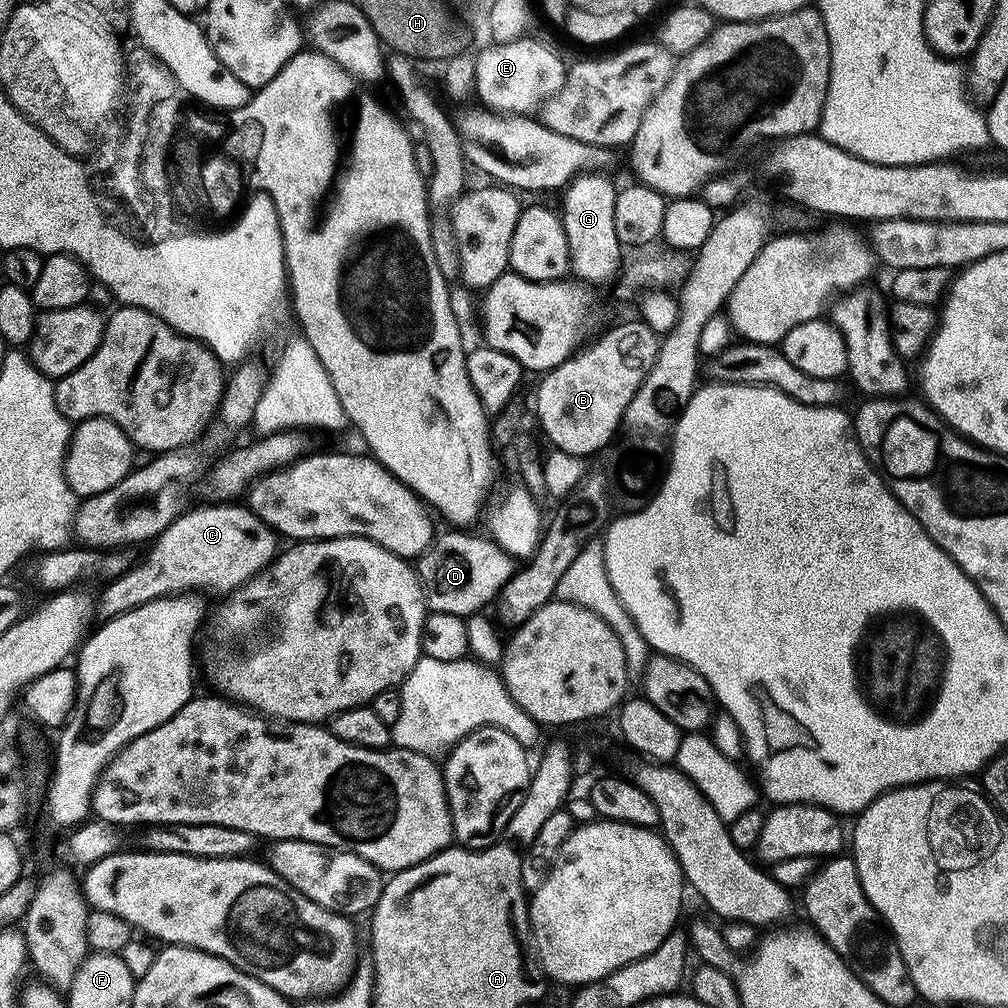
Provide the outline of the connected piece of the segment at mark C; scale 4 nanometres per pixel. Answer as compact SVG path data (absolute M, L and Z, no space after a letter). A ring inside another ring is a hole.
M204 502L201 505L201 508L192 506L183 511L166 530L162 530L160 536L147 545L148 553L137 564L133 563L120 576L109 579L103 585L105 588L100 600L98 596L98 612L101 612L101 617L121 616L163 596L213 592L214 595L223 597L227 593L235 592L245 582L263 572L276 559L277 533L273 532L251 507L239 508L239 503L236 502Z

